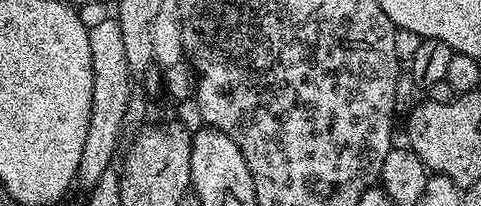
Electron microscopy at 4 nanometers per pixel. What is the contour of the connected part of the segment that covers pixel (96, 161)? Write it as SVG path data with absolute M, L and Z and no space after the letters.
M111 19L90 29L89 38L93 69L91 119L88 125L88 139L83 147L80 167L77 169L78 182L83 183L87 189L93 188L114 162L117 141L125 129L123 121L131 87L131 73L127 65L120 25L116 20Z

